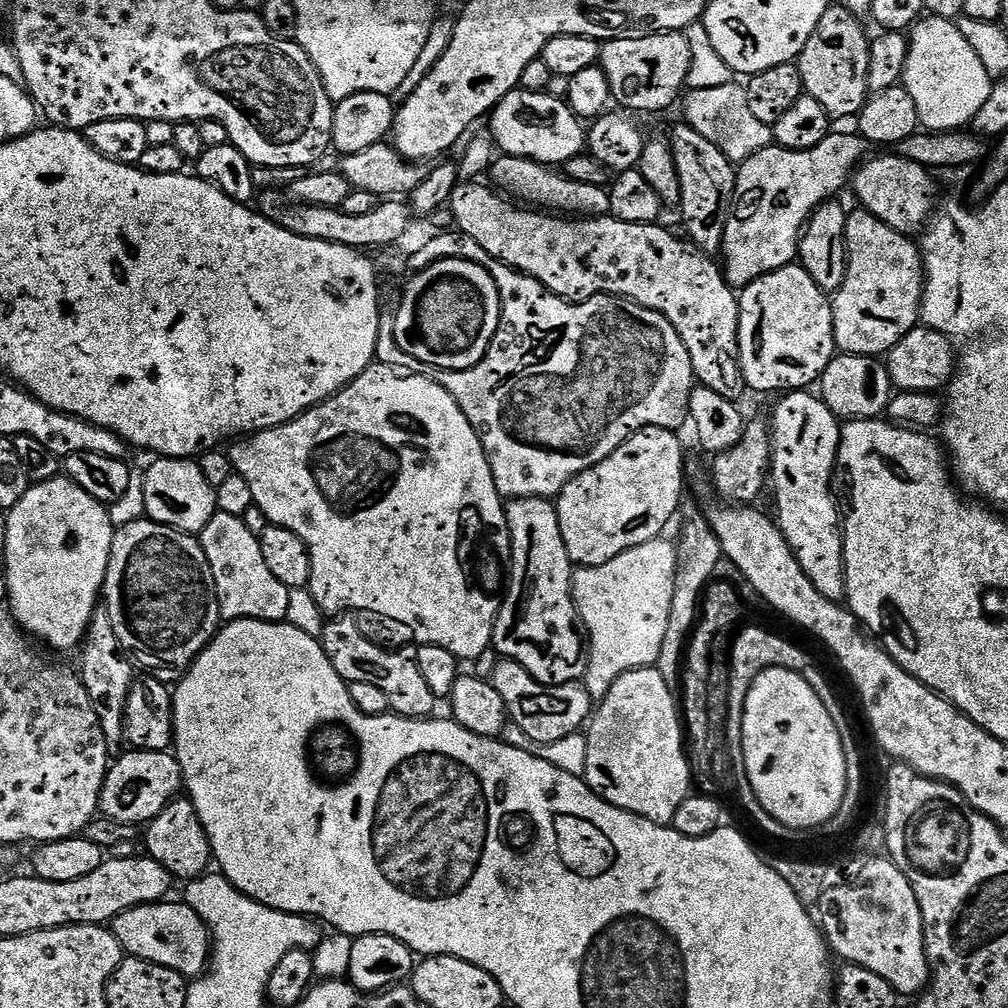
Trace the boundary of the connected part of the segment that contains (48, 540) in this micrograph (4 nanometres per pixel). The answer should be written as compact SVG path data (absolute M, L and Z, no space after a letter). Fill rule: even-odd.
M61 474L55 476L53 480L43 480L40 484L29 486L26 494L12 507L7 513L7 516L8 521L3 525L6 530L6 546L2 550L2 556L4 556L2 575L4 575L8 583L8 592L6 595L6 607L8 611L12 613L16 623L24 629L29 637L35 638L37 641L45 640L45 642L40 642L47 645L49 649L57 648L60 652L68 652L71 648L73 650L79 649L85 634L88 632L88 627L92 621L92 615L94 614L97 603L104 591L104 579L106 578L106 570L110 562L114 525L108 517L108 508L105 505L99 504L94 498L90 498L90 494L86 494L86 490L82 490L82 486L78 486L73 480L69 480L67 476Z

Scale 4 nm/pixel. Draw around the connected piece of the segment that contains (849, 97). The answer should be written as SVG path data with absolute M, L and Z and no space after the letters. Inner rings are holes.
M839 2L822 14L822 22L810 34L810 42L800 51L798 67L805 93L826 110L833 121L847 116L859 117L868 101L868 67L870 66L870 36L864 33L861 17L850 14Z

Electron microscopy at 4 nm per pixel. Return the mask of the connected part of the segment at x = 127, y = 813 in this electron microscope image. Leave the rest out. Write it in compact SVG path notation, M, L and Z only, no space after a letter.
M128 750L120 761L113 763L102 786L99 811L119 824L147 825L167 804L182 792L180 763L171 751L142 752Z

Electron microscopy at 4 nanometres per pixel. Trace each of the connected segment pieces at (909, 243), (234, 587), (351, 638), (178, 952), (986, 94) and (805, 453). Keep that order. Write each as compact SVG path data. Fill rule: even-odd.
M848 212L848 265L842 286L831 297L836 347L850 356L883 357L922 320L924 257L911 235L886 226L874 214Z
M217 511L214 518L198 533L206 562L214 574L216 597L221 621L266 620L284 622L290 610L290 590L266 566L259 536L247 529L241 517Z
M332 618L325 623L322 643L324 653L330 658L334 670L349 685L354 683L370 683L378 687L389 699L389 709L397 716L408 716L412 720L428 718L438 704L437 696L426 686L426 678L422 678L422 670L418 670L415 655L409 652L391 652L372 640L367 640L360 633L360 628L352 618Z
M183 902L143 904L118 914L111 921L110 931L116 935L121 948L129 957L146 964L166 966L181 972L185 978L199 978L210 964L212 938L204 919L191 906Z
M933 15L916 21L910 32L902 86L914 98L918 118L929 133L948 133L971 125L990 98L993 83L982 58L960 32L959 23Z
M808 390L787 393L784 401L770 417L772 439L772 467L770 469L770 488L776 491L776 512L780 533L792 547L798 566L814 582L818 594L840 602L845 599L844 590L844 534L842 531L842 512L836 509L836 500L832 497L832 471L837 471L840 454L841 421L819 395Z

